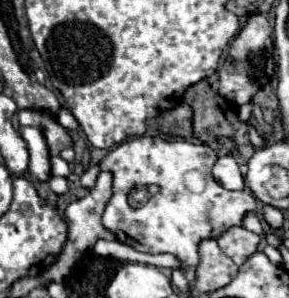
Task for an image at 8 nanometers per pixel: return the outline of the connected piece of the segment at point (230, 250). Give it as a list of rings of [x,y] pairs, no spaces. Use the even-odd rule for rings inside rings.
[[[232,227],[228,229],[224,235],[220,235],[218,239],[218,245],[220,249],[236,263],[236,265],[242,265],[250,255],[256,253],[256,247],[258,247],[258,241],[260,237],[244,227]]]

